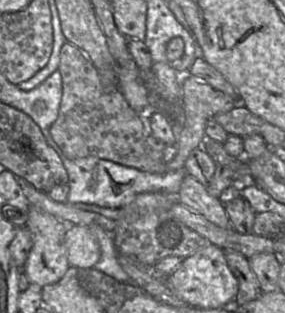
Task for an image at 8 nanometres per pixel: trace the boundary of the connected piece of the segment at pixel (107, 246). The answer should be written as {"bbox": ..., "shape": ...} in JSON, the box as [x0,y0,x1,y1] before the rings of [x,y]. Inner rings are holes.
{"bbox":[89,226,130,282],"shape":[[[91,226],[89,228],[97,238],[101,252],[100,259],[93,268],[119,282],[130,282],[128,275],[119,263],[119,254],[114,244],[113,231],[106,231],[100,226]]]}

